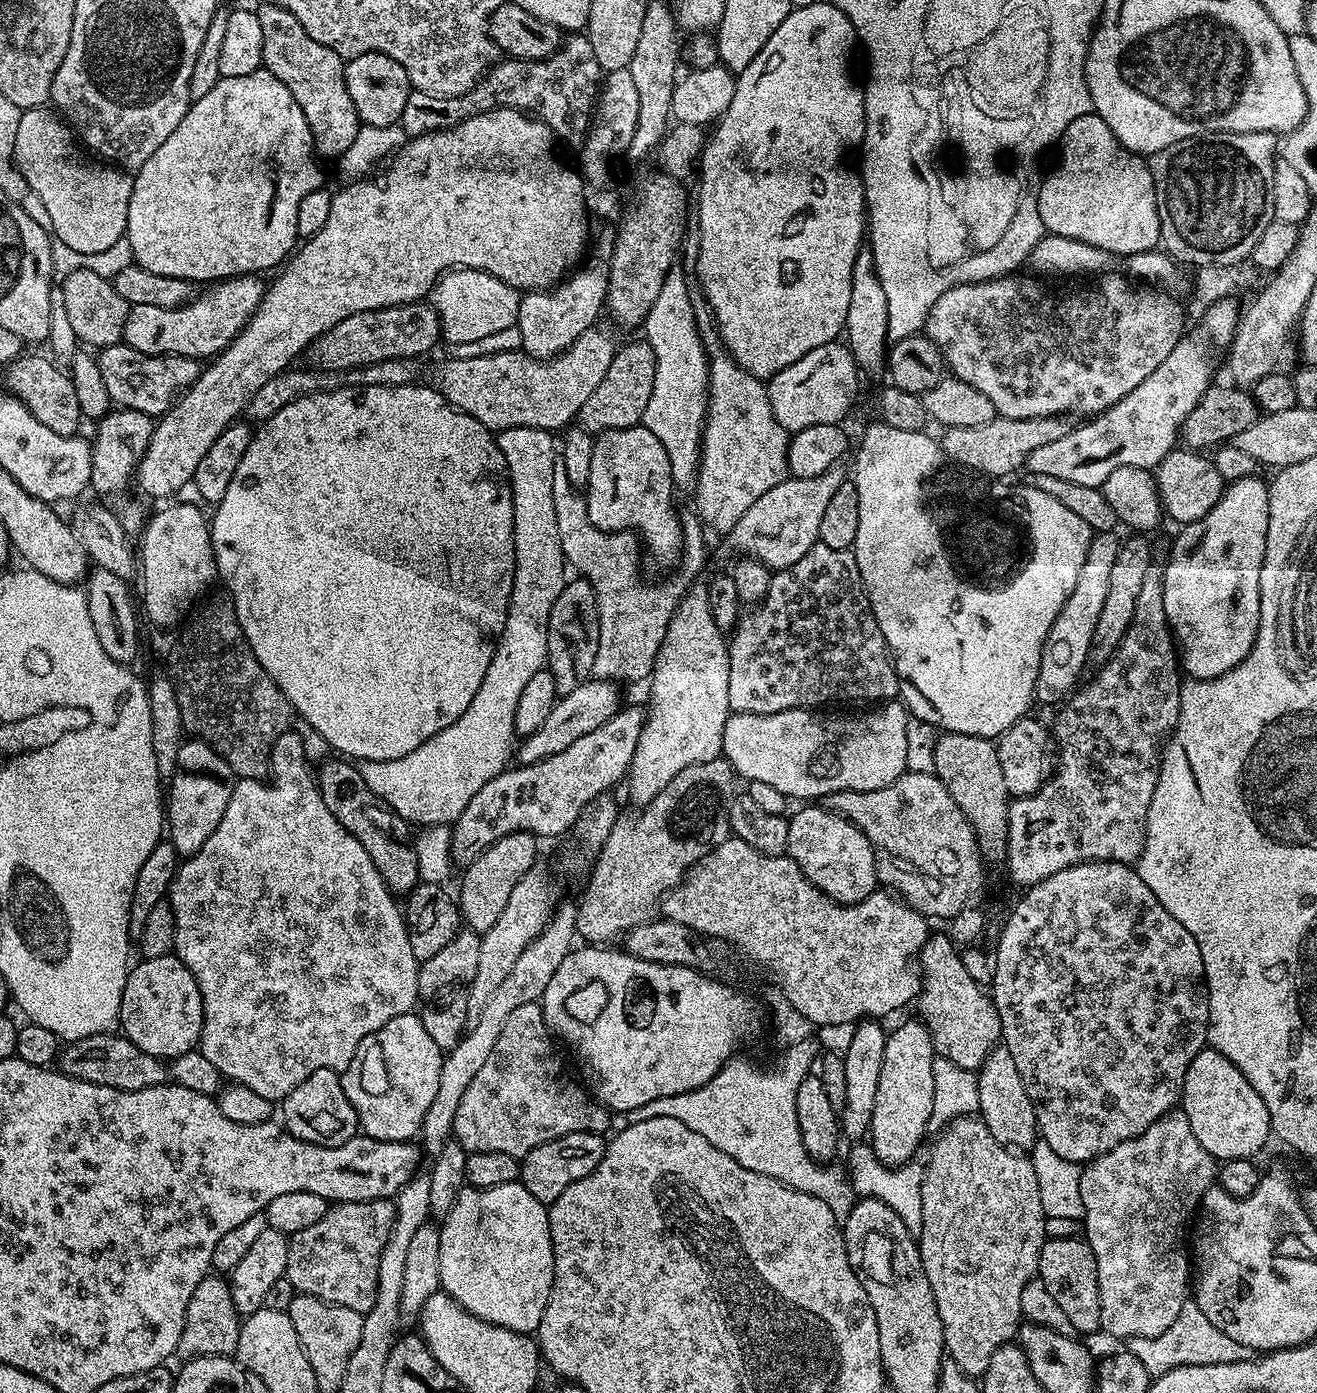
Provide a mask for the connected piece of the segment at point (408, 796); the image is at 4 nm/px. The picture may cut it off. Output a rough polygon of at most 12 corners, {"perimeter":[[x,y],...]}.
{"perimeter":[[508,450],[516,569],[482,686],[366,786],[412,826],[455,824],[509,767],[566,583],[555,451]]}

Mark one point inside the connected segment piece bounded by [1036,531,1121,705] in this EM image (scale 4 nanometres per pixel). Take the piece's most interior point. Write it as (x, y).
(1068, 646)

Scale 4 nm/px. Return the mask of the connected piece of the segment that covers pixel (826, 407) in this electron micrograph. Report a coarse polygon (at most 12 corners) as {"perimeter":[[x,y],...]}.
{"perimeter":[[843,343],[818,346],[767,381],[790,434],[840,424],[859,378]]}

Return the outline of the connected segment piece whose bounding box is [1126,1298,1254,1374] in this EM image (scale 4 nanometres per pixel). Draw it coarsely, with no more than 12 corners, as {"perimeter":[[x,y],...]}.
{"perimeter":[[1192,1298],[1170,1330],[1129,1340],[1148,1372],[1251,1360]]}

